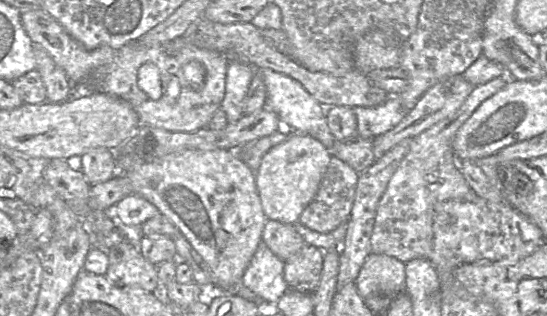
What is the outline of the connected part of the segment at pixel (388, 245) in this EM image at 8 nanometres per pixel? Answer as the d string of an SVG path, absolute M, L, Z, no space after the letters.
M505 75L476 86L462 106L448 118L436 123L429 129L412 138L410 148L405 158L391 177L376 210L375 221L370 238L371 253L385 254L406 264L413 259L429 260L433 253L433 210L434 207L447 200L476 200L479 197L471 190L463 175L457 168L452 142L458 129L467 121L473 112L488 98L502 90L508 82Z

